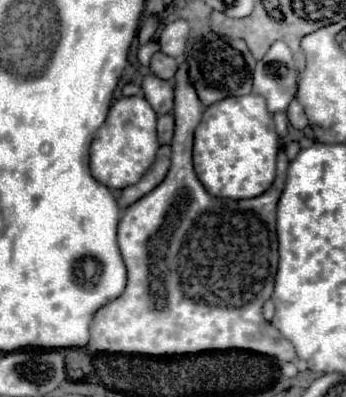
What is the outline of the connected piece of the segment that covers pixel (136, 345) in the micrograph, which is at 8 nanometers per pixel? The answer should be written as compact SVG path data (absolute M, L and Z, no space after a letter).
M182 62L178 66L176 72L176 84L174 84L174 120L176 120L176 130L174 130L174 138L172 138L172 166L168 170L168 176L164 178L164 182L160 186L156 186L148 196L142 196L138 202L134 202L124 218L118 224L118 246L124 258L124 264L128 268L128 284L126 290L112 302L108 302L106 306L102 306L92 320L90 326L90 344L88 350L90 352L112 352L112 354L144 354L144 356L182 356L182 354L198 354L198 352L212 352L212 350L252 350L252 352L260 352L260 354L268 354L278 358L280 362L292 362L296 360L296 352L292 348L292 344L284 338L280 338L278 334L274 334L274 330L270 326L266 326L264 316L262 316L262 304L272 296L274 290L274 278L276 278L276 268L278 268L278 250L276 248L276 204L278 198L282 194L284 188L284 180L286 180L286 168L288 168L288 158L284 154L284 150L280 150L278 154L278 168L280 174L274 180L274 186L264 192L262 196L250 198L250 200L234 200L232 202L232 210L228 210L228 200L220 200L220 198L212 198L206 188L200 184L194 166L192 166L192 142L194 142L194 130L200 124L204 114L204 106L196 94L196 88L188 76L188 62Z

